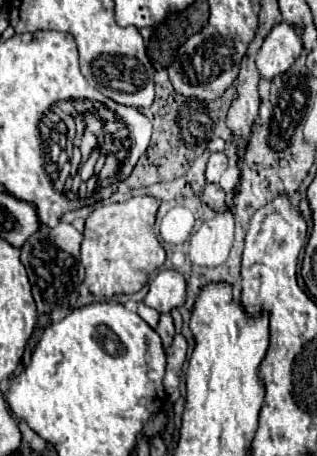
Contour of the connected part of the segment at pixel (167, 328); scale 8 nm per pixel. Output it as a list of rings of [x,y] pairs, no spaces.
[[[169,313],[161,315],[159,325],[157,325],[155,331],[159,333],[159,337],[161,337],[161,341],[163,341],[163,347],[167,349],[167,347],[171,345],[171,341],[173,341],[173,335],[175,335],[175,331],[173,331],[173,319],[171,319]]]

